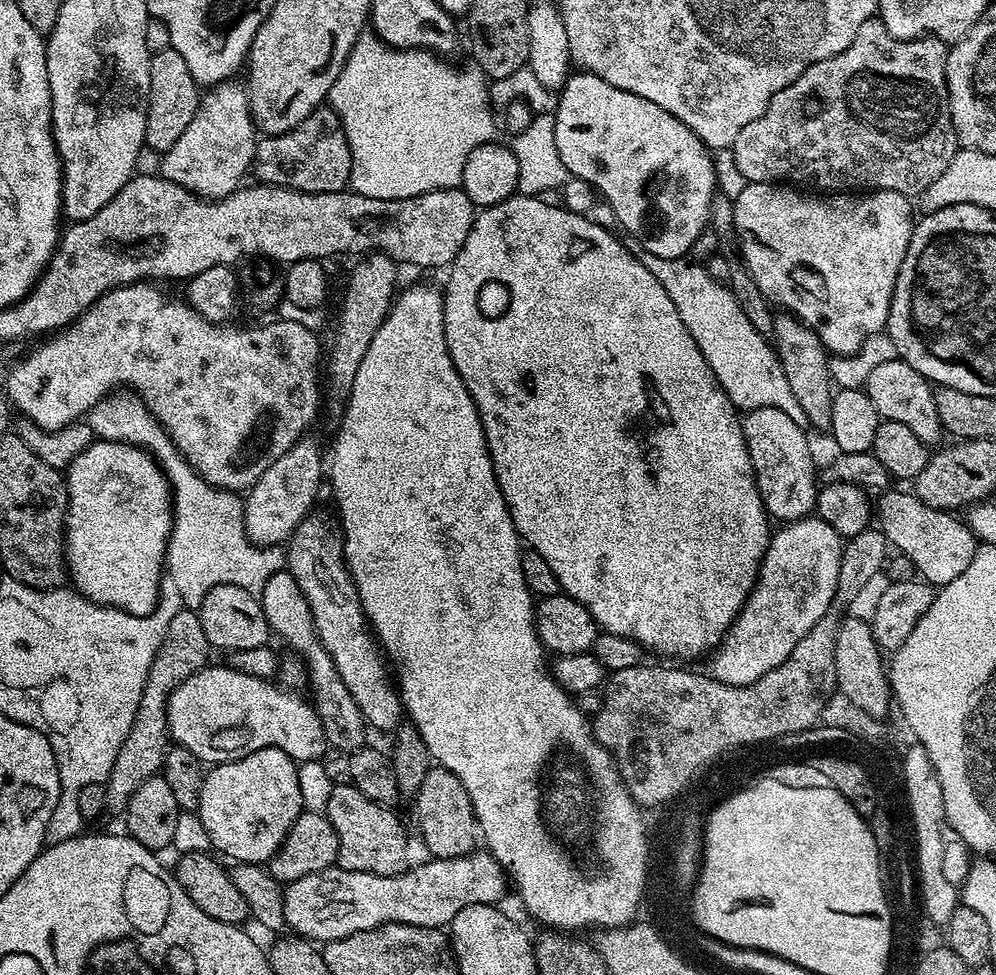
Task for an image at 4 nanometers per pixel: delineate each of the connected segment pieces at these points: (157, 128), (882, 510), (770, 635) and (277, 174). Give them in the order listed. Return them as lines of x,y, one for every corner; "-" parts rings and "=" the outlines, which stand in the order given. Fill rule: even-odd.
172,47
153,52
150,56
150,94
148,95
148,117
146,118
145,145
153,148
156,154
162,154
178,142
178,138
190,126
190,118
200,105
201,85
196,83
186,67
186,58
=
888,490
879,498
874,512
880,521
878,527
887,538
889,545
896,548
921,572
929,585
943,586
954,582
966,566
976,557
978,551
978,539
968,525
959,515
942,508
926,506
911,491
892,492
=
809,514
803,520
794,520
785,523
783,526
771,533
768,549
764,555
764,560
760,564
760,575
756,577
756,584
752,587
752,593
748,595
748,600
740,607
739,614
732,622
732,627
724,634
721,643
715,645
714,651
707,657
707,675
713,677
722,684
730,686
746,686
758,682
764,674
770,674
806,638
806,634
826,614
830,602
836,593
838,586
838,566
842,562
842,550
844,540
818,515
=
321,106
313,110
303,122
288,132
277,136
265,135
257,143
254,176
261,184
279,184
281,188
296,188
299,192
343,192
352,179
352,151
344,133
340,115
331,107

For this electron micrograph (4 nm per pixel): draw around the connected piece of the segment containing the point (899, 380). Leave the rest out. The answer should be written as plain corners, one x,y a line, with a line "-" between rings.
897,358
884,362
882,366
876,366
872,376
867,380
866,391
870,402
874,402
874,410
878,410
881,420
902,422
902,426
910,426
910,430
918,434
923,444
929,446
939,445
939,440
945,439
946,433
938,418
938,406
934,406
933,385
905,360

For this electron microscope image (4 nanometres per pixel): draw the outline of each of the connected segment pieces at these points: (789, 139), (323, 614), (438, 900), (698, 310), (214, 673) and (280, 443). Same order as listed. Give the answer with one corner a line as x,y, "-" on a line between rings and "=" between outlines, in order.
878,18
862,22
858,34
854,34
854,42
850,42
850,46
842,50
842,54
834,54
834,58
826,58
810,66
793,84
774,94
762,118
750,122
750,126
742,126
742,134
734,138
730,149
732,160
736,163
737,170
745,176
743,179
754,184
795,182
812,190
827,190
832,194
840,194
845,190
875,190
897,192
909,198
919,197
920,192
926,190
926,186
930,186
930,182
934,182
934,178
938,178
938,174
942,174
946,166
950,166
950,158
954,158
954,154
958,151
956,131
952,125
952,115
948,105
947,61
948,48
945,41
937,40
934,36
921,36
918,40
899,40
888,33
886,26
=
316,514
307,515
287,541
286,568
294,582
298,582
312,611
318,638
338,666
346,690
350,690
354,702
358,702
365,725
380,732
395,733
405,715
404,706
382,649
364,616
356,584
348,573
348,563
344,561
344,538
339,527
=
473,850
468,855
458,858
446,860
428,858
425,861
425,864
420,864
417,868
412,866
395,874
359,872
339,866
318,870
318,874
306,874
306,878
298,878
293,884
284,888
285,925
295,935
313,942
346,938
362,930
374,930
383,924
409,924
423,928
443,929
451,925
454,914
458,914
458,910
466,910
466,906
475,904
499,905
504,891
507,888
509,891
510,880
504,867
487,850
=
637,247
634,255
658,282
662,282
662,290
670,294
670,302
678,306
678,318
686,322
690,338
694,338
698,350
702,350
710,370
714,370
714,378
718,378
737,410
747,414
759,408
777,408
782,414
800,420
802,407
798,406
797,399
772,400
772,360
748,360
748,332
740,332
742,307
727,283
719,284
704,269
703,263
688,258
658,258
658,254
650,254
650,250
642,247
=
206,666
201,672
186,678
182,686
172,691
172,697
168,700
168,735
179,747
190,750
190,754
194,754
205,766
241,760
246,758
246,754
254,754
263,748
282,750
297,762
320,760
323,757
326,741
322,722
315,707
296,693
299,691
285,690
271,679
252,677
231,666
212,667
=
141,282
139,284
122,284
119,288
111,288
110,291
107,292
105,296
100,296
96,299
94,304
91,304
85,312
80,315
80,317
66,328
61,328
55,334
49,335
47,339
43,342
45,344
40,344
36,349
33,350
29,356
24,356
20,361
17,362
16,365
13,366
12,369
8,372
8,385
6,385
6,391
8,393
8,399
10,401
11,407
13,409
16,408
20,411
19,415
23,417
25,420
32,420
38,426
42,426
46,430
50,430
53,432
54,430
58,430
59,428
64,428
68,424
77,423
81,418
87,417
88,413
92,411
92,408
96,405
97,400
104,399
105,396
109,395
117,386
123,386
125,389
131,390
136,393
137,396
140,397
140,400
148,407
149,410
154,414
154,418
156,421
166,429
168,432
168,436
174,442
174,446
184,455
184,461
189,464
192,469
199,474
207,484
215,486
217,489
223,490
225,492
235,492
237,494
243,493
245,490
252,487
253,484
256,483
256,479
263,474
264,471
272,464
273,460
277,460
278,458
282,458
282,454
286,454
286,450
290,450
296,444
299,444
302,437
305,435
304,432
308,428
308,423
311,422
312,419
316,416
316,407
320,404
320,388
322,392
322,356
320,360
320,340
315,331
313,329
307,328
306,326
299,325
298,322
292,322
288,320
281,320
279,318
273,319
273,324
264,324
261,328
228,328
232,326
217,326
215,324
211,324
206,318
202,318
202,314
198,314
195,310
190,307
187,302
183,299
180,300
164,300
164,292
163,287
157,286
152,282

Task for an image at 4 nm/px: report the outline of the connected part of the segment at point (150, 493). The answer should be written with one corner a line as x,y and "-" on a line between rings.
97,439
86,450
82,450
68,463
66,469
68,486
68,516
64,520
64,562
71,587
85,600
94,604
102,604
110,608
120,608
135,616
149,616
160,600
160,582
166,572
166,557
168,555
168,536
172,532
172,489
164,476
156,459
143,448
135,448
133,444
119,444
113,440

